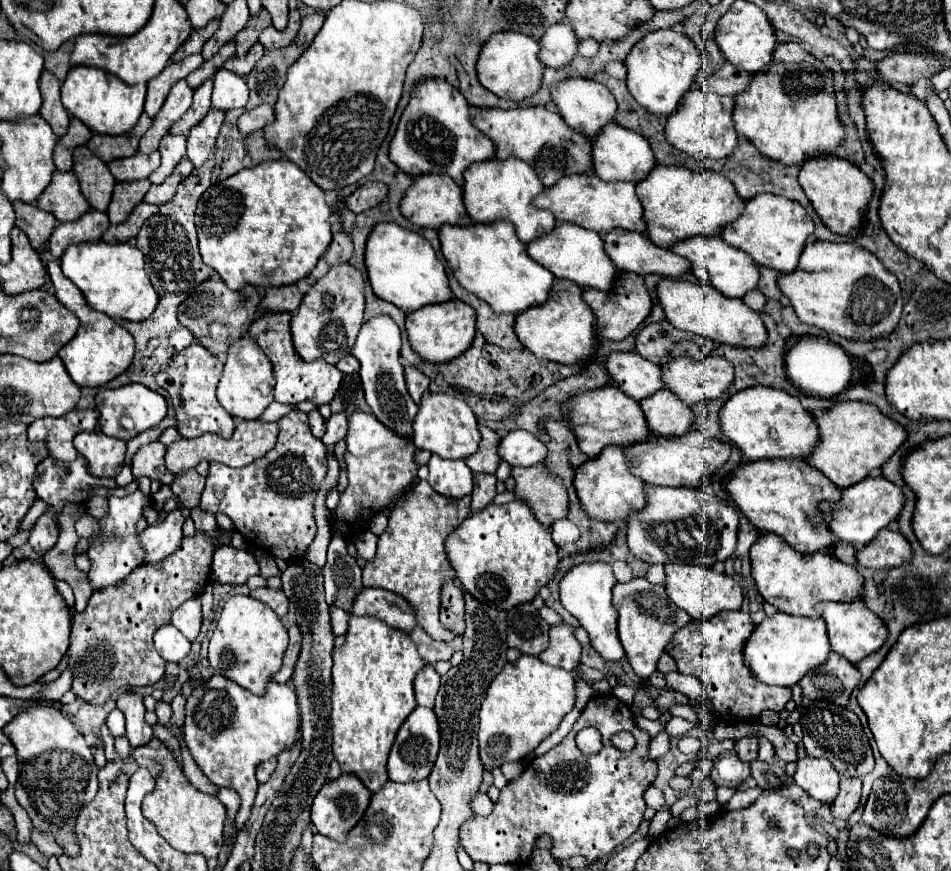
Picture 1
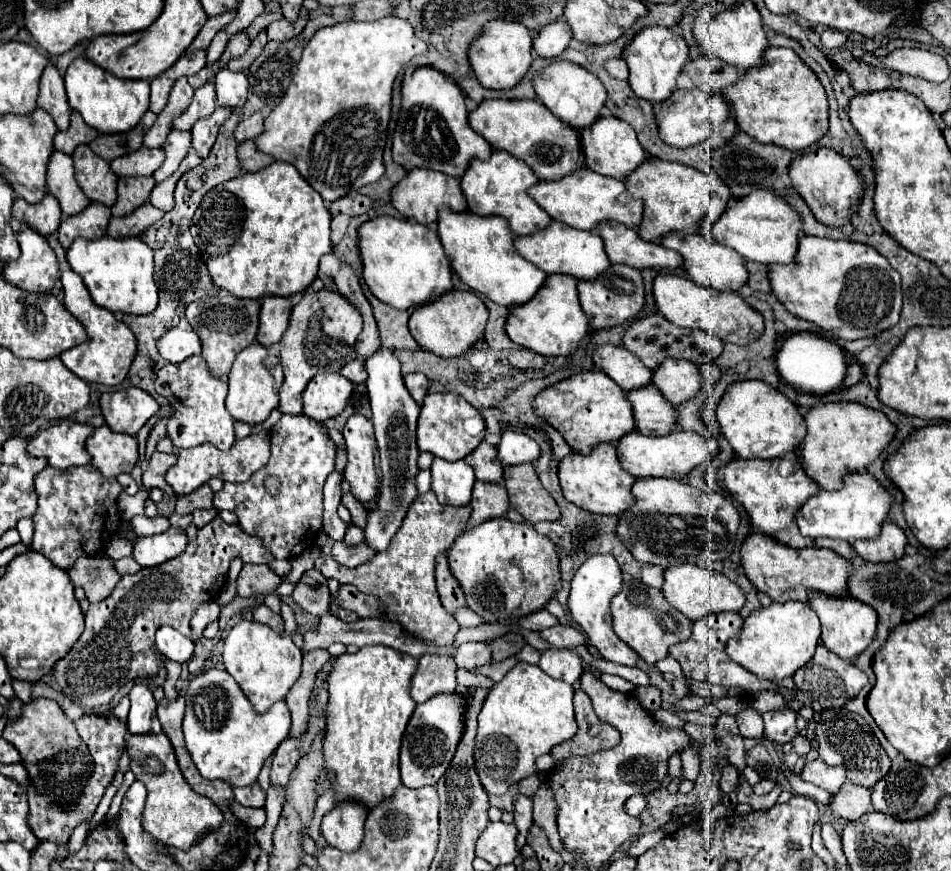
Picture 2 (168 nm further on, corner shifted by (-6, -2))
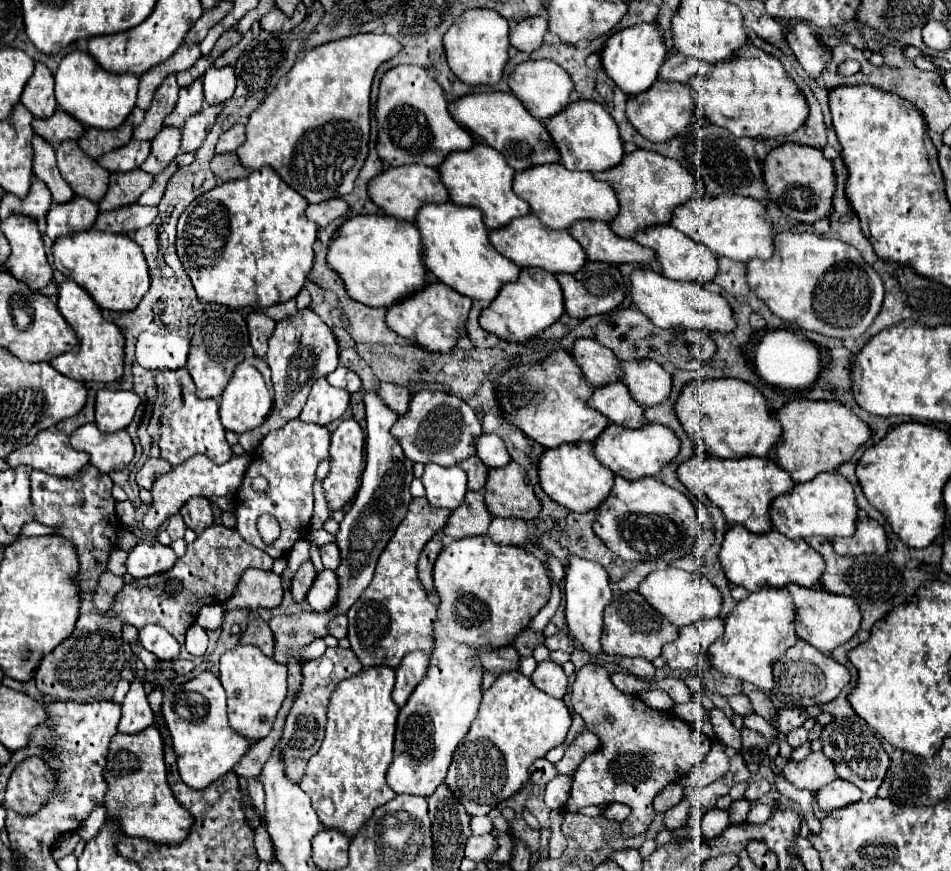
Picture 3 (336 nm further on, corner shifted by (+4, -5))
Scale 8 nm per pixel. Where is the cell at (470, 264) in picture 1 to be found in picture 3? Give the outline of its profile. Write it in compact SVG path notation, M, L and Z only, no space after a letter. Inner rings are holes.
M452 201L448 203L428 203L416 215L416 227L422 235L422 261L424 265L448 287L458 293L492 303L504 283L510 283L518 277L520 269L506 257L502 257L488 241L488 229L482 221L482 213L476 207L460 207Z

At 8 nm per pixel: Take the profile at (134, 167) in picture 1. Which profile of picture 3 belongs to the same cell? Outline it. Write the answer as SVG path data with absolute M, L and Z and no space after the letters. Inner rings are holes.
M132 139L124 147L120 147L116 151L110 151L110 153L104 153L98 159L98 163L110 173L132 171L132 169L138 169L142 165L142 161L148 157L148 151L150 151L150 141Z

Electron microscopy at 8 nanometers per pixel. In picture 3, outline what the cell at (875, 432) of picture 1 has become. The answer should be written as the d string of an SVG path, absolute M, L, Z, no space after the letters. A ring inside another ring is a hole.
M790 401L776 409L774 415L782 423L774 461L790 473L794 483L808 483L822 471L836 471L872 435L870 427L838 401Z

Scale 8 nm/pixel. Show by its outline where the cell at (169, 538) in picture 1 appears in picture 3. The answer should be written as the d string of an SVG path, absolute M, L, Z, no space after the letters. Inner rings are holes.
M140 541L128 553L126 569L134 579L144 579L172 569L174 563L176 553L170 547L164 547L158 541Z

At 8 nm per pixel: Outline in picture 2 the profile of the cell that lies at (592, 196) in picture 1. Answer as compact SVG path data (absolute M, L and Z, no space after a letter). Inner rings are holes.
M582 168L556 182L538 182L528 190L528 194L536 200L540 208L544 208L550 214L550 218L578 230L594 230L600 222L608 220L614 220L630 228L638 228L642 222L644 202L632 198L626 192L626 184L622 180L594 174L590 168Z

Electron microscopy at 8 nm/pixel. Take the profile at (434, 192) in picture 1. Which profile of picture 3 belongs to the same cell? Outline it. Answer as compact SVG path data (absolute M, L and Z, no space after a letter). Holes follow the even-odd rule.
M418 163L416 165L404 165L404 167L388 167L386 171L378 173L368 183L368 195L388 215L404 219L404 221L414 221L418 209L426 203L446 203L448 201L448 191L446 191L444 183L440 181L438 169L424 167Z

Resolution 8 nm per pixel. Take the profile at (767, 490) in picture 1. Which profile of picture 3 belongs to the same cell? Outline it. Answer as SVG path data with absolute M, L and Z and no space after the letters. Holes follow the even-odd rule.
M694 453L692 459L684 461L678 465L676 475L680 479L680 483L684 487L688 487L694 495L698 497L706 497L710 499L716 507L720 507L720 511L726 517L728 525L740 523L744 525L748 531L752 533L766 533L772 531L772 523L770 523L770 503L774 497L784 495L786 491L790 491L794 487L794 481L790 479L788 471L784 471L778 463L774 463L770 457L748 457L748 459L718 459L718 457L708 457L702 453Z

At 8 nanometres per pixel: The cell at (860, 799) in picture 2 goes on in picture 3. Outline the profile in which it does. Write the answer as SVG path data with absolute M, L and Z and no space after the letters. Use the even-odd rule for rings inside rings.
M836 779L828 785L824 785L818 793L816 793L816 803L822 811L832 811L832 809L838 809L838 807L844 807L844 805L850 805L850 803L856 803L860 801L862 797L862 791L844 781L844 779Z

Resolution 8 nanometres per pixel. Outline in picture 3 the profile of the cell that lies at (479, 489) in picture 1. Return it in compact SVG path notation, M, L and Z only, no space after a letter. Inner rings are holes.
M468 491L460 509L450 511L448 523L442 531L444 531L444 535L450 535L452 539L486 535L490 521L492 521L492 515L486 509L482 493Z

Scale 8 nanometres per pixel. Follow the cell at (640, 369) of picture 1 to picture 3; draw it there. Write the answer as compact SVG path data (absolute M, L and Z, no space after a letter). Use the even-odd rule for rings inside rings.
M576 339L572 357L576 359L576 365L582 369L586 381L592 387L618 381L622 375L616 355L608 347L600 345L596 339Z

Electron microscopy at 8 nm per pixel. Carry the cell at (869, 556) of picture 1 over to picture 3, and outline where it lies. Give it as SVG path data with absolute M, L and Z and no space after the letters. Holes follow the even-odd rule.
M870 517L856 523L852 537L832 539L832 547L840 555L884 555L888 551L884 527Z

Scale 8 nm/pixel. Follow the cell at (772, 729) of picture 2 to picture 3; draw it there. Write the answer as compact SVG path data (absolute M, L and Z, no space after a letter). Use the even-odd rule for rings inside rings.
M782 709L782 711L778 711L778 719L776 719L774 727L782 733L790 733L792 729L802 727L808 717L810 715L806 709Z

